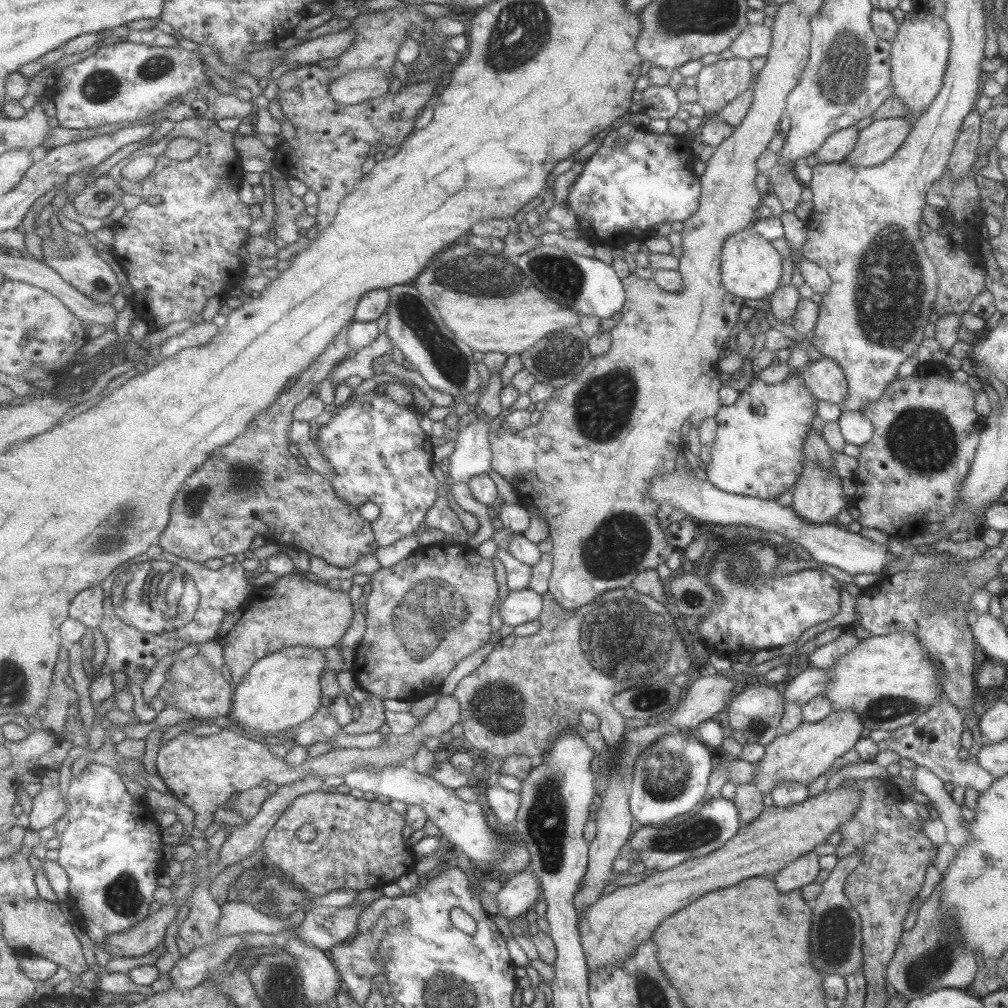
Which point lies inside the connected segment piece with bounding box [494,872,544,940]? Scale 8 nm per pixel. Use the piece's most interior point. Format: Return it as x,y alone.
521,894

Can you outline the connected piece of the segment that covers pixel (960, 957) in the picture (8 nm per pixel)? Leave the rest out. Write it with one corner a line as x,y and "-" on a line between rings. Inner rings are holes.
943,880
940,881
936,889
924,904
922,904
922,907
919,908
918,919
914,927
901,934
895,955
887,968
885,977
887,984
893,986
898,993
903,994
908,1000
920,998
929,992
935,992
942,988
964,990
972,985
978,972
976,958
972,955
972,952
966,948
966,942
964,942
964,938
960,936
960,928
956,928
953,919
947,918
947,916
949,916
947,913
941,912
941,884
943,884

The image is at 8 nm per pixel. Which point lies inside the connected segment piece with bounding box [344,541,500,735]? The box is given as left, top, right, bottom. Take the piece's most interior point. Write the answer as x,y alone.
427,613

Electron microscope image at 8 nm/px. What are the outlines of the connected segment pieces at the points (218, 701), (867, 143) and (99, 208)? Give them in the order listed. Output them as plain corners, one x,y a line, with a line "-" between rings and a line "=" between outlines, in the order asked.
198,654
192,660
180,660
173,666
176,691
172,697
172,705
184,708
196,719
218,718
218,716
231,717
235,707
235,684
226,680
226,676
218,671
206,655
=
903,117
875,120
860,130
856,147
844,162
850,167
872,167
883,164
904,144
913,122
=
107,173
90,182
86,190
74,198
73,204
82,215
108,218
120,206
125,193
122,184

